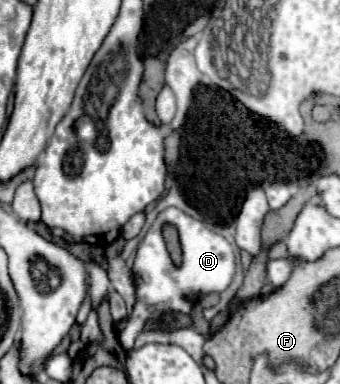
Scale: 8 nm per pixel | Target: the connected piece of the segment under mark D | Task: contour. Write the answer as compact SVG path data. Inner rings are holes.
M180 208L162 210L158 218L154 220L152 228L142 238L138 252L136 252L132 272L134 272L138 304L134 306L134 314L130 316L126 328L118 336L120 344L126 350L132 350L134 340L144 328L148 318L168 318L168 312L188 314L198 294L226 290L234 276L234 268L236 268L234 250L232 250L232 244L224 236L212 232L204 222L184 214ZM166 224L174 224L174 228L178 230L178 238L182 246L182 266L180 268L172 264L168 250L166 250L166 240L162 234Z

